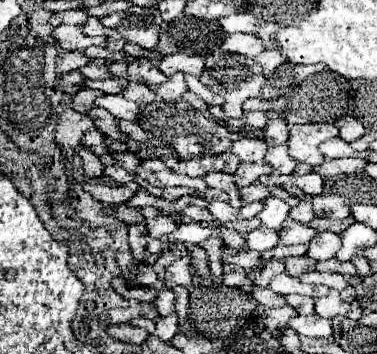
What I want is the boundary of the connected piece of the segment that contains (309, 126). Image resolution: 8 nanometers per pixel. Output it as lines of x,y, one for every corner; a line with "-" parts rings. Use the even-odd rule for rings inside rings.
306,123
306,125
292,125
288,135
288,153
292,159
308,165
324,163
318,145
330,137
338,135
338,127
332,123

